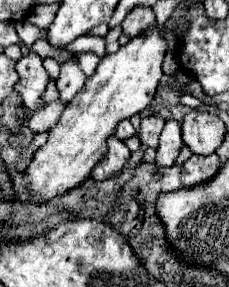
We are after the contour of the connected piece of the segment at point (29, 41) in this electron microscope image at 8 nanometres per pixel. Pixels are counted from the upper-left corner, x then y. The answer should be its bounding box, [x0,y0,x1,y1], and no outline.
[16,18,46,48]

